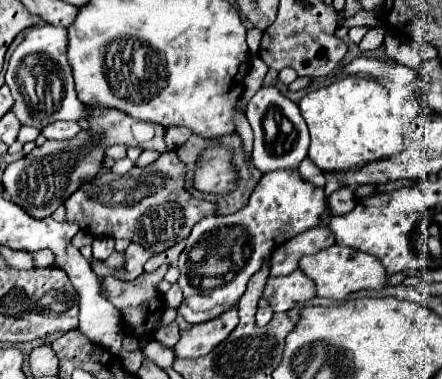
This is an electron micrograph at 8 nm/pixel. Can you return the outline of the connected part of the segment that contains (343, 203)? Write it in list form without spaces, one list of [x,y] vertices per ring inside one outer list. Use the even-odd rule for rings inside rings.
[[[343,186],[343,188],[335,190],[335,192],[329,196],[329,206],[331,206],[333,216],[351,212],[355,204],[357,204],[357,200],[355,200],[355,194],[353,194],[353,190],[351,190],[349,186]]]

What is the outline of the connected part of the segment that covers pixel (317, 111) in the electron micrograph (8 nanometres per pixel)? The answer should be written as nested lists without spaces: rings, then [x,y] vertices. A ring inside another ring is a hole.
[[[347,76],[331,86],[311,90],[299,100],[301,116],[307,122],[311,144],[307,158],[315,162],[321,170],[349,170],[353,166],[361,166],[365,162],[371,162],[373,158],[383,158],[389,154],[395,154],[397,150],[405,148],[403,122],[389,112],[387,104],[387,88],[371,78],[359,78],[359,76]]]

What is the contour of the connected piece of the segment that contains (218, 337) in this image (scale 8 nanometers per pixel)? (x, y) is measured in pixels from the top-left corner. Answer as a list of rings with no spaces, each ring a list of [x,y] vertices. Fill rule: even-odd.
[[[229,310],[221,318],[213,318],[213,322],[203,322],[201,326],[191,326],[181,332],[181,340],[175,344],[177,358],[199,358],[209,354],[215,346],[219,346],[237,326],[237,310]]]

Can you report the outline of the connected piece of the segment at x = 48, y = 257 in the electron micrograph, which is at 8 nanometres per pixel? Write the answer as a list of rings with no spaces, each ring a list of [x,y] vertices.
[[[37,250],[31,256],[33,256],[33,264],[37,268],[49,268],[55,264],[55,254],[51,250]]]

